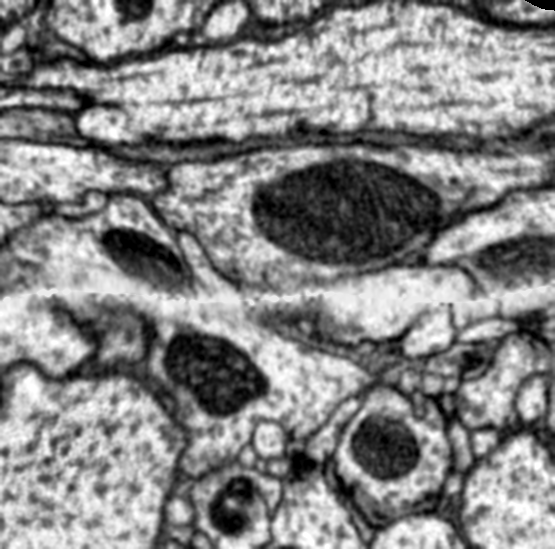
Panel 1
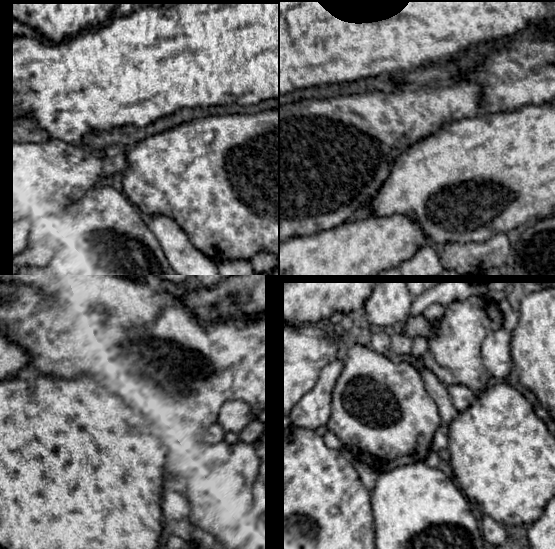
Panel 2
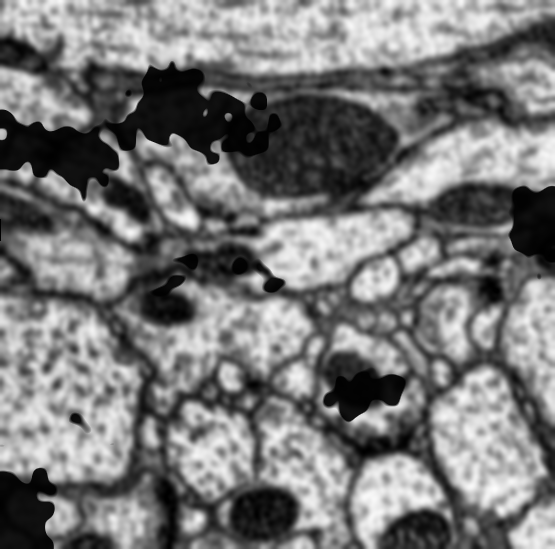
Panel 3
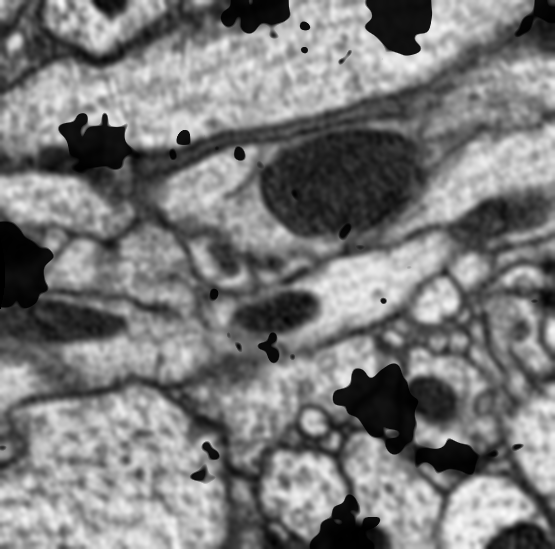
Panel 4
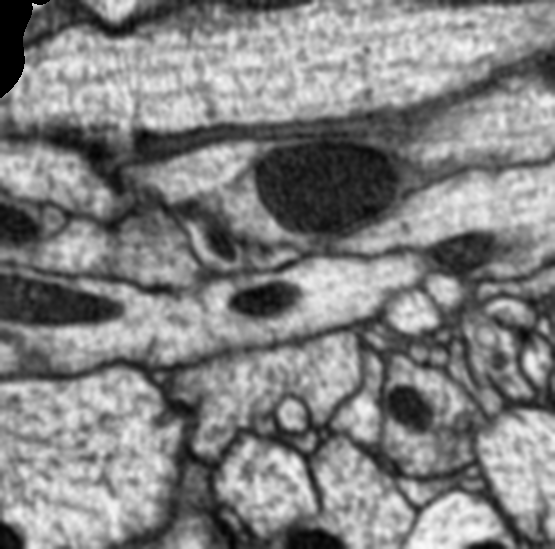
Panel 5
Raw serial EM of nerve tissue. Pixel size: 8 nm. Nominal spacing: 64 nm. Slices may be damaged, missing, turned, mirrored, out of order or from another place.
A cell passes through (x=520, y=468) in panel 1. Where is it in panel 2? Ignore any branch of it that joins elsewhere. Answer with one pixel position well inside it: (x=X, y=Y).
(x=509, y=466)

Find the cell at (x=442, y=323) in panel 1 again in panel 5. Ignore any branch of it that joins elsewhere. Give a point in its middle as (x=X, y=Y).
(x=415, y=313)

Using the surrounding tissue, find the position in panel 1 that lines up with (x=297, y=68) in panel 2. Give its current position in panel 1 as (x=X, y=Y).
(x=365, y=112)

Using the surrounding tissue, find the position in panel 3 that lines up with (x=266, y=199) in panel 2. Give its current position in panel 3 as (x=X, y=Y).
(x=259, y=173)

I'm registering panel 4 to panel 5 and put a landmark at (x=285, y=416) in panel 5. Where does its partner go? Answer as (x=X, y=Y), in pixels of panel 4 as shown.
(x=306, y=422)

